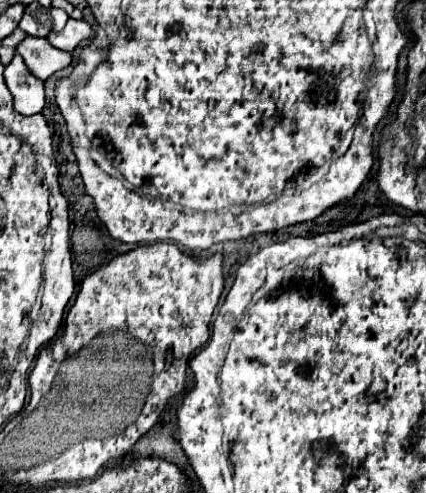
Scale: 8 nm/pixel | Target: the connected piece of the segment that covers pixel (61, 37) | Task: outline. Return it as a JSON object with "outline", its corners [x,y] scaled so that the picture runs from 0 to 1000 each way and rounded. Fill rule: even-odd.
{"outline":[[[162,39],[157,51],[148,55],[148,63],[120,63],[110,71],[110,83],[134,99],[171,103],[195,79],[209,79],[214,71],[218,71],[218,59],[214,59],[214,51],[204,43]]]}

